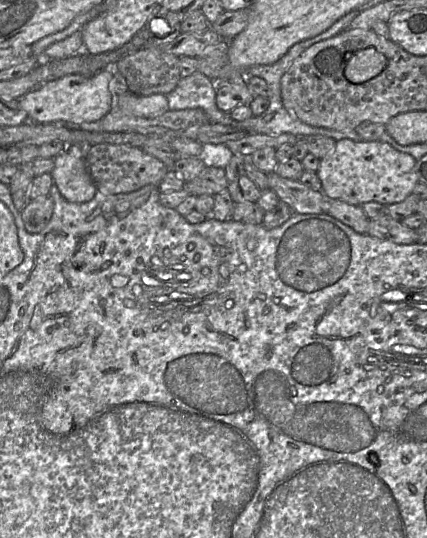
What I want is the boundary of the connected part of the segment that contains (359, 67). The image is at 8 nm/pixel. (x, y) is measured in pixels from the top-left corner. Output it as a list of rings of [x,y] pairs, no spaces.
[[[374,47],[356,51],[348,60],[345,77],[352,83],[364,83],[379,75],[386,67],[386,57]]]

